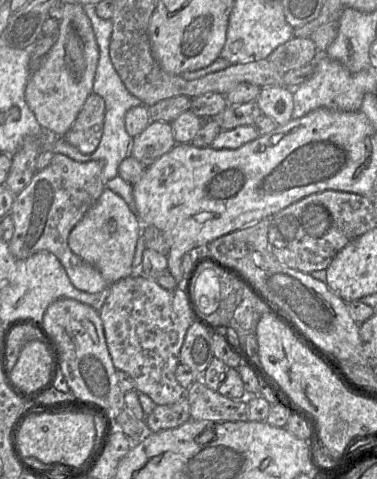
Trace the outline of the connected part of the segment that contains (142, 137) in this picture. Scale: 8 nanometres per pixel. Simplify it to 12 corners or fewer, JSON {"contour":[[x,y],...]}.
{"contour":[[150,122],[129,155],[145,167],[176,145],[169,122]]}

